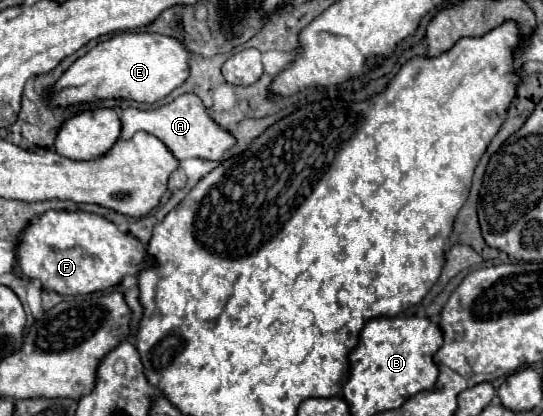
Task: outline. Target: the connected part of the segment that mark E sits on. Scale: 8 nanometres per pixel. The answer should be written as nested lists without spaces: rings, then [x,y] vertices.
[[[149,32],[115,34],[71,64],[71,68],[55,84],[51,104],[69,106],[73,102],[95,102],[101,98],[131,98],[149,104],[163,100],[187,80],[187,58],[189,50],[173,36]]]

